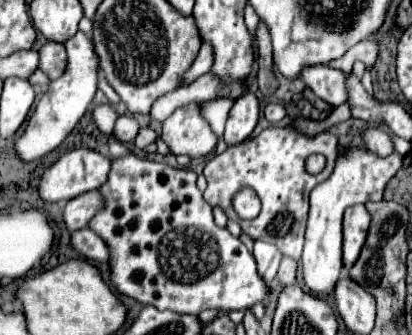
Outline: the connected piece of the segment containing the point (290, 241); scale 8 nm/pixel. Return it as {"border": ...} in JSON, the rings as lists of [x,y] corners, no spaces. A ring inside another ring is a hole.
{"border":[[[268,126],[258,136],[242,144],[228,146],[222,154],[214,156],[206,164],[204,176],[208,180],[208,188],[204,192],[204,200],[212,206],[222,206],[226,216],[236,220],[242,232],[248,234],[252,240],[270,242],[284,256],[298,260],[304,246],[308,192],[330,176],[330,172],[334,170],[336,154],[338,154],[338,140],[332,132],[322,132],[316,134],[314,138],[308,138],[304,134],[298,134],[290,126]],[[310,154],[326,156],[326,166],[316,176],[306,172],[306,158]],[[242,188],[252,188],[262,200],[262,210],[254,220],[238,218],[238,214],[232,208],[232,198]]]}

